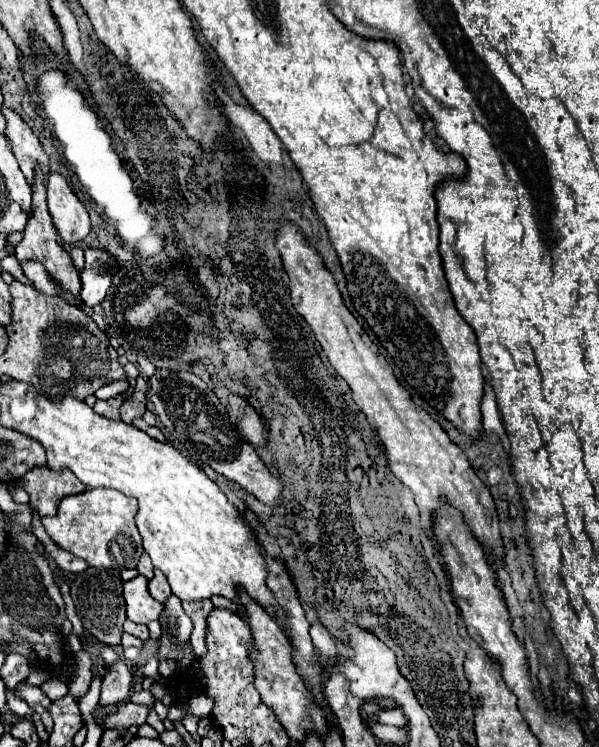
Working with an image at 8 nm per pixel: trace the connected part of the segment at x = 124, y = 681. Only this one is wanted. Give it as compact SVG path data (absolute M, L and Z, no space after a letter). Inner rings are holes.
M116 660L114 664L106 666L108 672L104 674L102 680L102 696L100 704L120 704L130 696L130 684L132 684L132 674L128 666L122 660Z

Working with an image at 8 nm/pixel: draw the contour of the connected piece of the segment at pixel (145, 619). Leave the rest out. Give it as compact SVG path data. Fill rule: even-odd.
M136 576L134 580L124 582L124 600L128 620L136 624L148 624L150 620L158 620L164 608L148 594L148 580L144 576Z

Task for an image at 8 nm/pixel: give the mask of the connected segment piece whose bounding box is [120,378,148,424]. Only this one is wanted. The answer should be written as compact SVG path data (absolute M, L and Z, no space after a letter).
M138 378L136 380L138 384L136 384L136 390L134 390L134 394L132 394L132 398L128 398L128 400L124 400L124 404L120 406L120 416L122 416L122 420L124 422L132 422L134 418L142 418L142 414L146 412L146 382L144 382L144 378Z

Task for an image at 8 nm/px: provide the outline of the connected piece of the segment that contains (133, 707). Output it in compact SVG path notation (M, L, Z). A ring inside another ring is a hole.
M124 702L118 706L114 714L106 714L98 720L98 724L106 728L128 728L128 726L142 726L148 716L148 706L144 704L134 704L134 702Z

